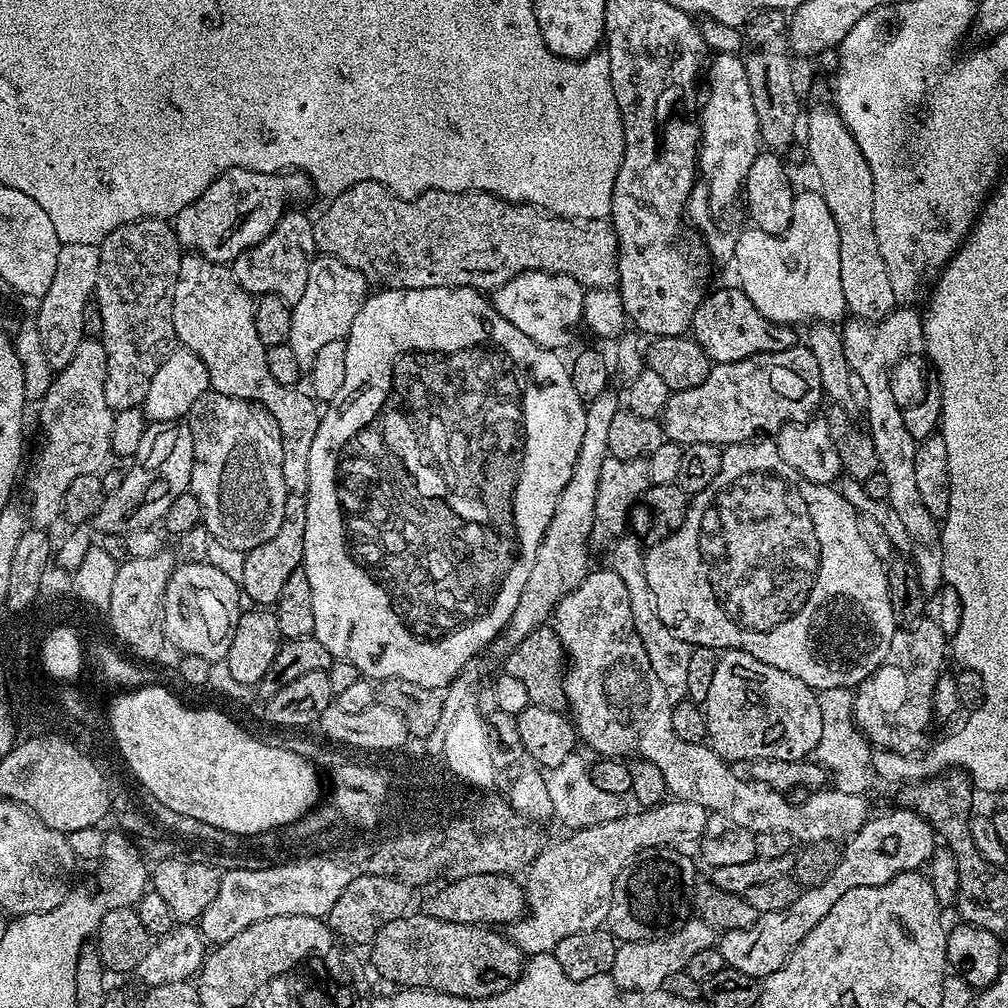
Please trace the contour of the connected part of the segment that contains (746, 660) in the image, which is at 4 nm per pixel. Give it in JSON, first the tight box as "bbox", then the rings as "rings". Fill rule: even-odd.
{"bbox":[702,650,822,760],"rings":[[[728,650],[719,657],[714,679],[710,682],[710,694],[702,705],[708,724],[707,743],[721,760],[778,759],[803,760],[811,757],[822,735],[822,717],[817,689],[806,686],[802,678],[794,678],[786,670],[766,666],[749,652]]]}

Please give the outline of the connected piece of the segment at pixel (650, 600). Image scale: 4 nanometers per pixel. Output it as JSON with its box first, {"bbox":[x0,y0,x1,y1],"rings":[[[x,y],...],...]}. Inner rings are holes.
{"bbox":[610,534,693,701],"rings":[[[625,534],[610,549],[610,555],[612,555],[610,567],[618,574],[618,578],[622,578],[622,582],[626,582],[626,591],[630,594],[630,610],[634,614],[634,626],[642,638],[642,646],[646,646],[646,655],[650,658],[650,666],[654,666],[654,674],[658,674],[658,682],[662,682],[669,700],[683,701],[688,695],[686,678],[689,675],[693,645],[678,638],[664,625],[662,618],[658,618],[658,606],[646,582],[644,554],[645,549],[640,548],[639,542],[631,534]]]}

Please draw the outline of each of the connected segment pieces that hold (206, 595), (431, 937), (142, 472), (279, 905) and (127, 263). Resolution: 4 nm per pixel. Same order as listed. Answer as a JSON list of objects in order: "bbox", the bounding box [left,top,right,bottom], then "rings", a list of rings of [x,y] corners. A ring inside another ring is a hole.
[{"bbox":[163,562,242,662],"rings":[[[207,562],[179,563],[172,571],[163,596],[165,641],[181,653],[216,662],[228,657],[242,611],[242,590],[235,577]]]},{"bbox":[370,914,526,998],"rings":[[[405,914],[394,918],[394,922],[386,922],[382,930],[373,938],[370,945],[372,964],[376,972],[392,986],[402,988],[429,988],[435,992],[454,994],[458,998],[486,998],[496,996],[506,990],[518,979],[526,960],[517,944],[507,936],[502,936],[495,927],[479,924],[459,924],[458,922],[442,922],[433,916],[423,914]]]},{"bbox":[90,420,194,536],"rings":[[[178,420],[149,423],[135,456],[131,457],[129,464],[132,465],[127,465],[122,486],[118,486],[116,492],[105,495],[98,514],[90,521],[91,527],[96,527],[104,536],[124,536],[132,530],[159,525],[166,510],[170,510],[174,503],[174,498],[189,491],[193,462],[194,442],[191,441],[187,423]]]},{"bbox":[198,855,353,945],"rings":[[[323,855],[284,863],[277,867],[252,869],[245,866],[232,868],[221,875],[218,894],[214,902],[206,906],[198,921],[200,932],[209,945],[230,942],[234,934],[242,934],[246,926],[254,922],[266,922],[266,918],[279,916],[327,917],[330,906],[338,902],[338,894],[346,890],[353,873],[339,859],[326,860]]]},{"bbox":[94,218,182,413],"rings":[[[145,218],[118,226],[98,247],[100,261],[94,302],[102,314],[99,339],[106,350],[106,406],[110,406],[113,413],[118,413],[143,405],[152,375],[177,347],[172,321],[172,291],[180,269],[182,245],[175,227],[168,220]]]}]

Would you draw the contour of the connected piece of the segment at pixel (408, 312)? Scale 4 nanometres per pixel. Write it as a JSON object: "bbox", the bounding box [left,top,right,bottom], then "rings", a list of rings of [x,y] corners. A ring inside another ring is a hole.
{"bbox":[303,288,586,690],"rings":[[[386,288],[376,290],[369,295],[358,310],[358,318],[354,318],[354,326],[350,326],[346,337],[346,378],[338,394],[327,401],[320,417],[318,434],[314,434],[314,446],[310,446],[310,486],[308,487],[306,506],[306,538],[304,539],[303,570],[306,578],[310,578],[310,594],[314,597],[314,635],[322,646],[335,659],[351,662],[358,666],[361,677],[373,681],[402,678],[406,682],[414,682],[418,686],[426,686],[437,690],[447,689],[453,678],[473,663],[472,659],[495,638],[507,629],[510,618],[514,614],[514,606],[518,606],[518,598],[522,598],[522,586],[526,586],[526,578],[530,578],[530,569],[534,566],[534,554],[538,554],[538,546],[542,542],[542,534],[546,534],[546,526],[554,514],[554,506],[558,502],[558,494],[562,494],[562,486],[570,482],[570,474],[574,470],[574,462],[578,458],[578,450],[582,447],[582,433],[586,430],[585,401],[574,394],[574,382],[570,382],[569,365],[560,361],[561,353],[551,348],[544,348],[534,343],[518,326],[510,326],[502,314],[492,305],[485,293],[474,288],[423,288],[422,290],[406,290],[405,288]]]}

